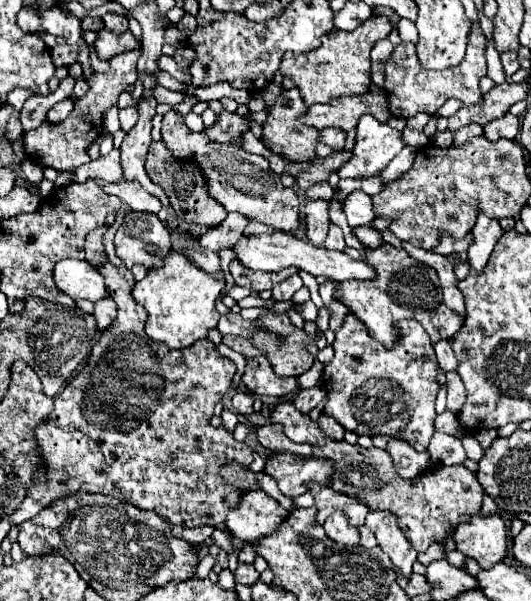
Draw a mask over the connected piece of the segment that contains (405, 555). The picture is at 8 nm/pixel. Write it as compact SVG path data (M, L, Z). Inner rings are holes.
M373 510L367 514L365 526L375 534L383 552L389 554L391 562L405 574L411 574L411 566L417 560L417 552L411 546L409 538L401 530L397 516L389 510Z

